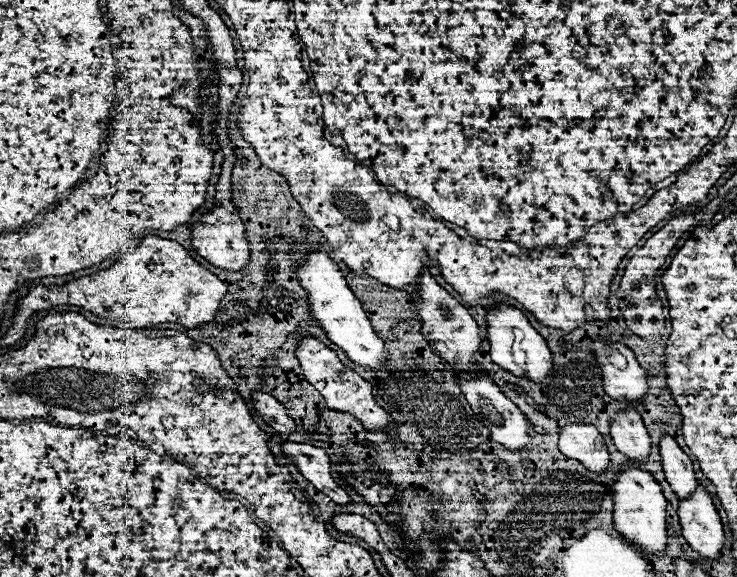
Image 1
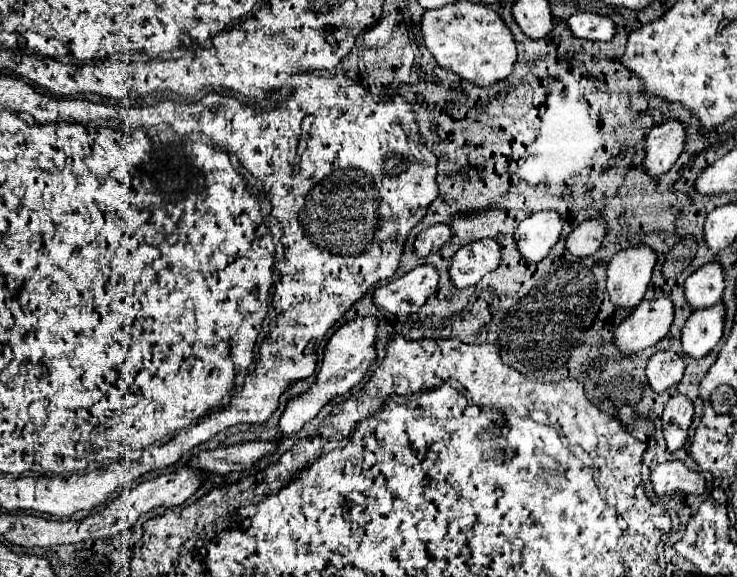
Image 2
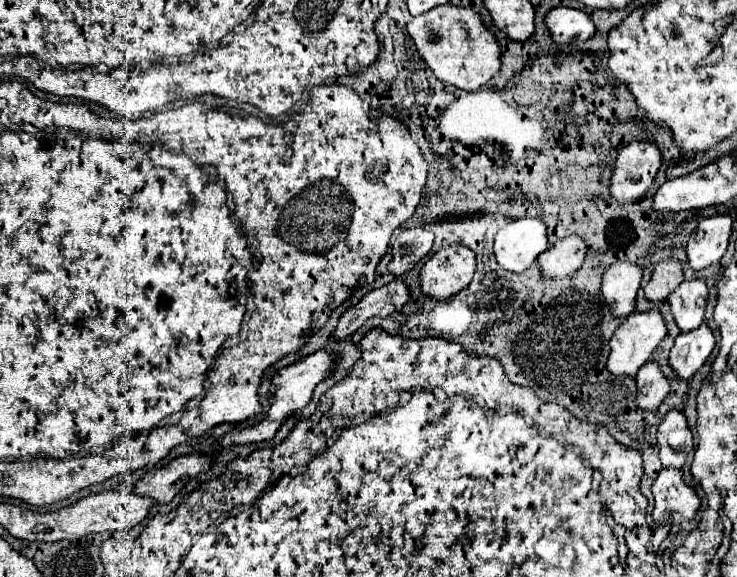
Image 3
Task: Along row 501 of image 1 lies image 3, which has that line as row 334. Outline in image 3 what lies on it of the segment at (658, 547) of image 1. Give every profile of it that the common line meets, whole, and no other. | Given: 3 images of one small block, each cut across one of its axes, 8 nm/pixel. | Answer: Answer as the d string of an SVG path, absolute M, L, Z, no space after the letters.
M656 308L648 312L632 312L630 316L626 316L626 320L616 328L614 336L610 338L610 358L606 362L608 372L612 372L614 376L636 376L640 366L652 356L654 348L660 344L664 336L666 324Z

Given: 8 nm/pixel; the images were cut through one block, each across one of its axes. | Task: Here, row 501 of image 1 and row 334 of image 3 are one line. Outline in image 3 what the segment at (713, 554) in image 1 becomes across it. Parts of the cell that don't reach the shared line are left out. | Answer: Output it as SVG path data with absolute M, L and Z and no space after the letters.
M702 324L700 328L688 334L678 334L670 350L668 364L680 380L688 382L704 366L712 350L714 350L712 330L706 324Z

